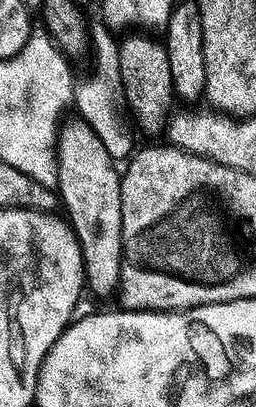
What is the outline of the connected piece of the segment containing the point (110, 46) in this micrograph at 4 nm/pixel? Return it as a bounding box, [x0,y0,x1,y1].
[73,21,135,163]

